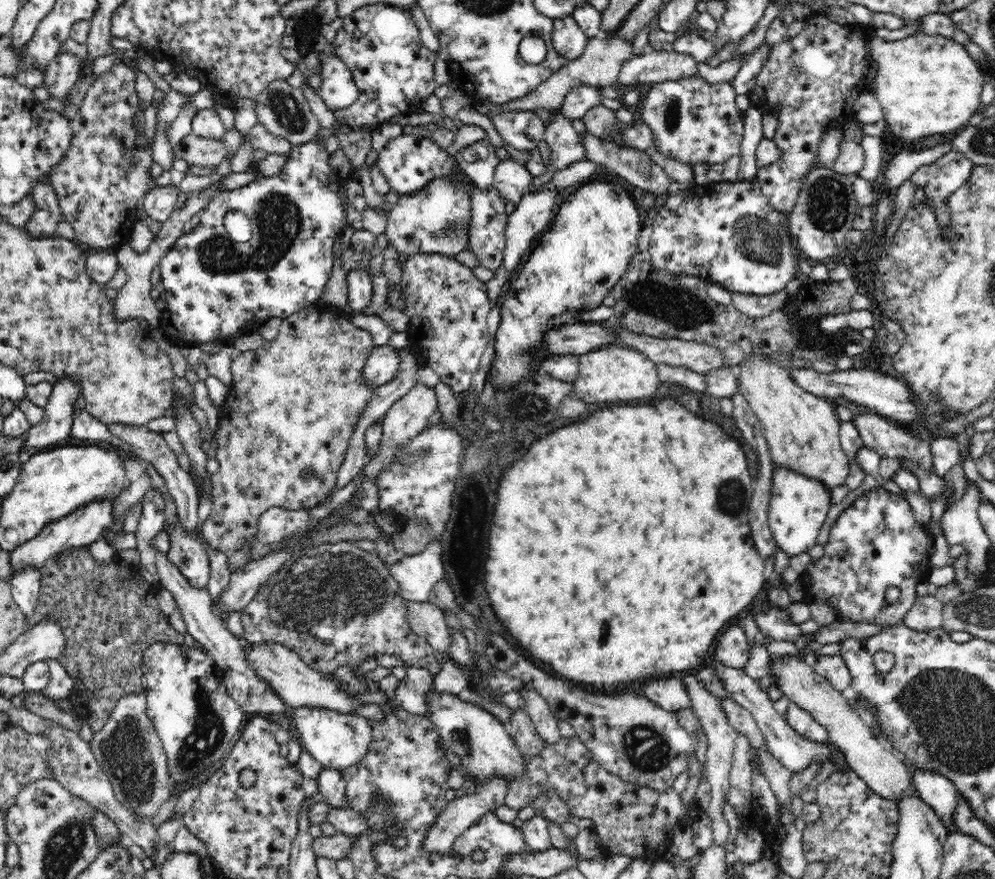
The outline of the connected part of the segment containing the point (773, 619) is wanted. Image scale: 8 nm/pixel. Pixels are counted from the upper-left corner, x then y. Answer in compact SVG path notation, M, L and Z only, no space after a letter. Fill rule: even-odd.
M769 609L756 616L759 631L768 636L770 640L778 642L792 642L797 644L803 636L798 624L795 624L788 616L786 610Z

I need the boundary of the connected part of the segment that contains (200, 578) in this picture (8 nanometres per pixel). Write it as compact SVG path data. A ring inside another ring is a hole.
M179 520L164 530L170 542L165 557L187 578L190 586L206 587L210 580L210 557L200 533L196 529L186 531Z

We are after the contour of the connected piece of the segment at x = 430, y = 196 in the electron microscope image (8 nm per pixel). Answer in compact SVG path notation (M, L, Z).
M486 139L476 142L475 146L478 144L488 148L489 157L486 160L473 156L471 149L462 148L453 156L455 167L449 175L436 177L425 187L400 195L395 205L389 208L388 224L382 239L388 238L396 246L397 252L406 251L408 256L422 253L456 257L460 252L469 250L468 222L472 220L472 188L480 192L493 188L493 173L500 162Z

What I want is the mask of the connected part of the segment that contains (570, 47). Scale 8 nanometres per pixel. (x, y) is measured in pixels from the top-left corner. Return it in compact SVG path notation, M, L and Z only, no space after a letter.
M572 15L553 19L552 44L558 54L568 60L577 59L590 37L584 33Z

